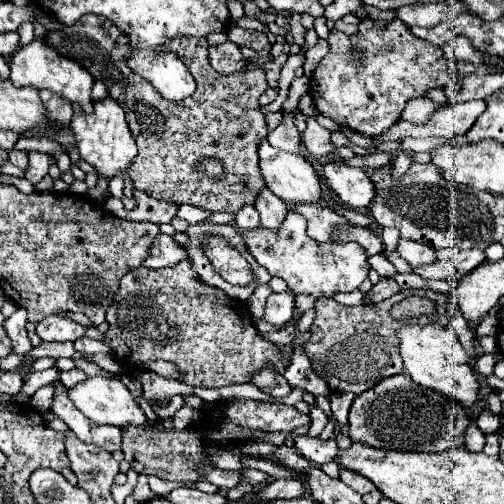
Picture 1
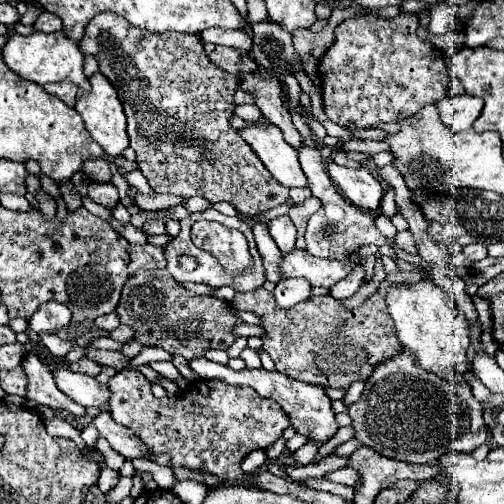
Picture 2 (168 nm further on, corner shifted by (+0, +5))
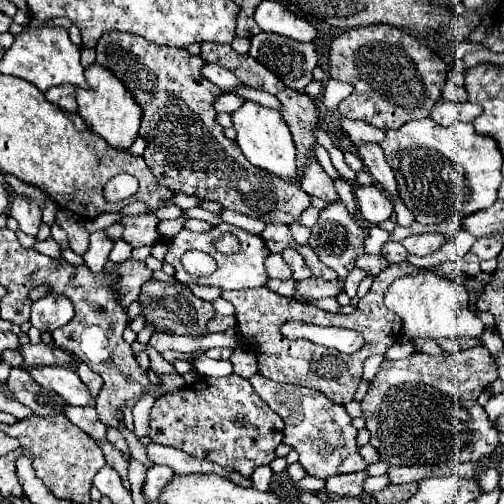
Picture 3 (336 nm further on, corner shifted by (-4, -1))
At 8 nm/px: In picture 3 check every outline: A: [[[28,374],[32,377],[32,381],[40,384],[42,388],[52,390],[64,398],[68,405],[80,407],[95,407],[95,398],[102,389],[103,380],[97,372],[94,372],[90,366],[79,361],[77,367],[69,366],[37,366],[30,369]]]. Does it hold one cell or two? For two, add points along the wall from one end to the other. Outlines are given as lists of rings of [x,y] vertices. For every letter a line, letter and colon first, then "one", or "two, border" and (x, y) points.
A: two, border (76, 368), (79, 379), (86, 386), (88, 393), (94, 398)

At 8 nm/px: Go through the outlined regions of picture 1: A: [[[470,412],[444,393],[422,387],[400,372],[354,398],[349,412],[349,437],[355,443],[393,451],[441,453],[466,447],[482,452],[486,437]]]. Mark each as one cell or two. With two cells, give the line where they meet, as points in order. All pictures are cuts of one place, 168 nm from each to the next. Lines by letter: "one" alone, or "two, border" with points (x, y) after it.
A: two, border (473, 419), (464, 431), (465, 446)

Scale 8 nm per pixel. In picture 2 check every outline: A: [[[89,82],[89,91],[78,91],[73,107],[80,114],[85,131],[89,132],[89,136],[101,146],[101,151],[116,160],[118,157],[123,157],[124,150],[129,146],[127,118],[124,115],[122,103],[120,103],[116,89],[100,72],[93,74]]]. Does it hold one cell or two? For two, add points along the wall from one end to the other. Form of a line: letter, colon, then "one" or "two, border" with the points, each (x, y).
A: one

